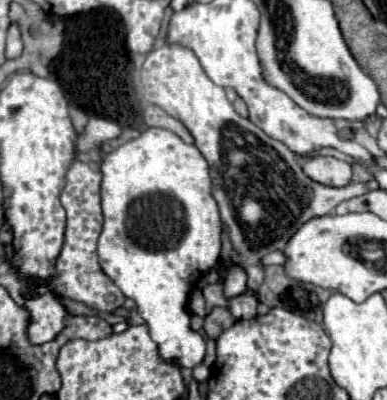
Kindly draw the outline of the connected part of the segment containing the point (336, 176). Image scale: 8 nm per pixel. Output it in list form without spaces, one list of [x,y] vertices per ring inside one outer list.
[[[311,157],[303,163],[307,177],[321,185],[345,187],[351,181],[351,165],[335,157]]]

